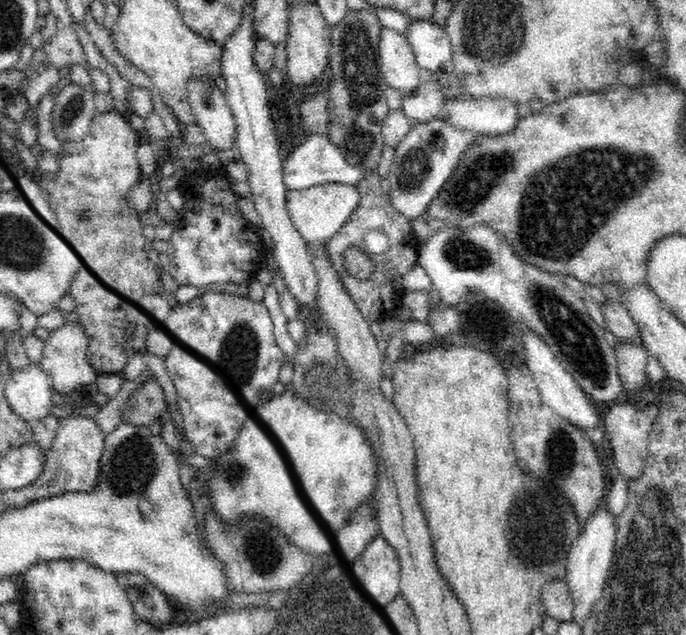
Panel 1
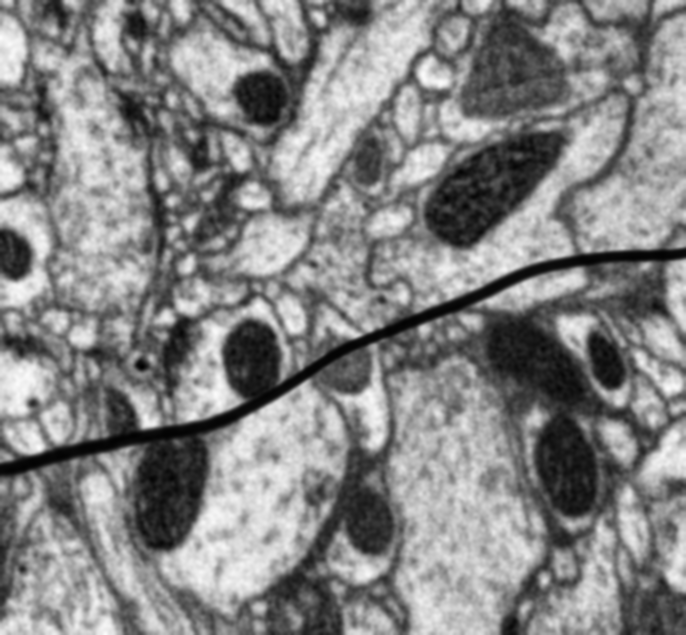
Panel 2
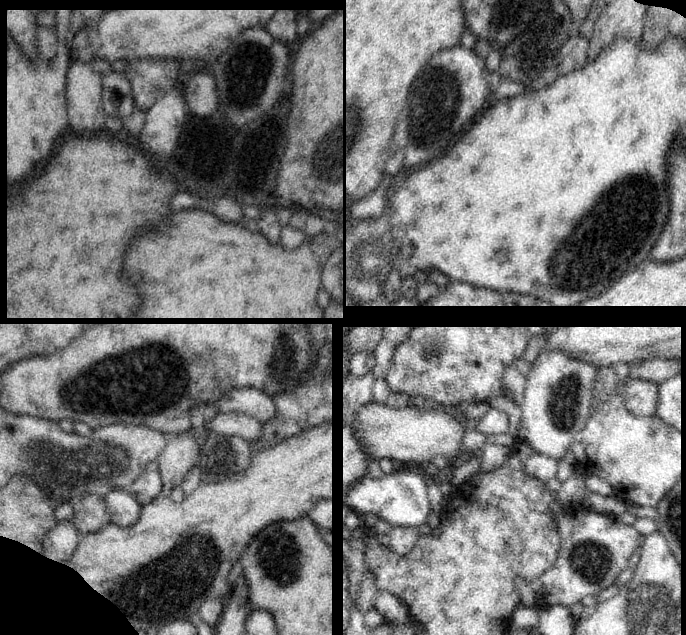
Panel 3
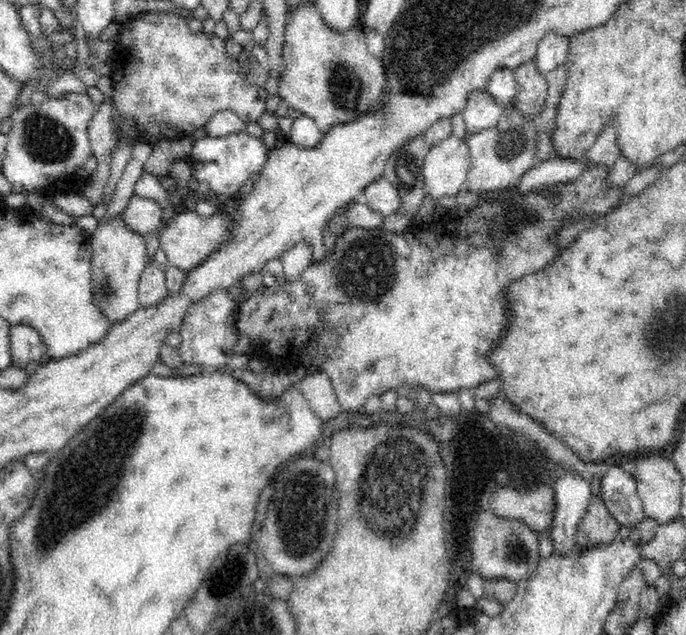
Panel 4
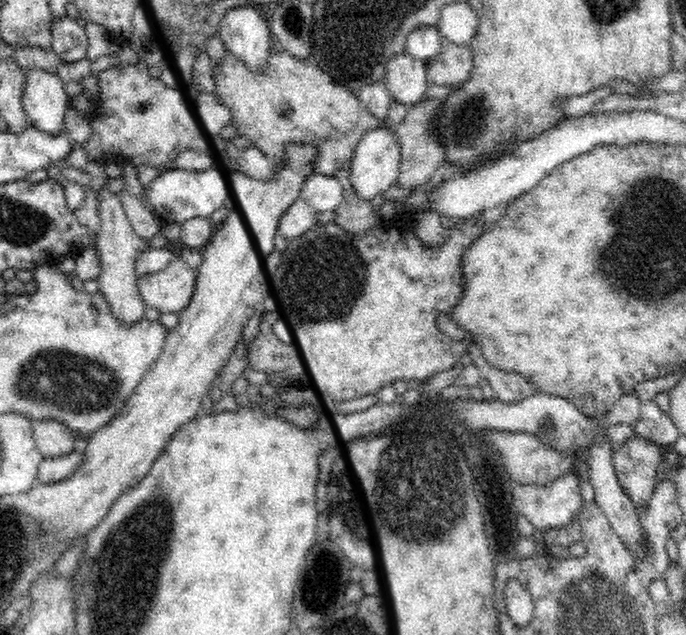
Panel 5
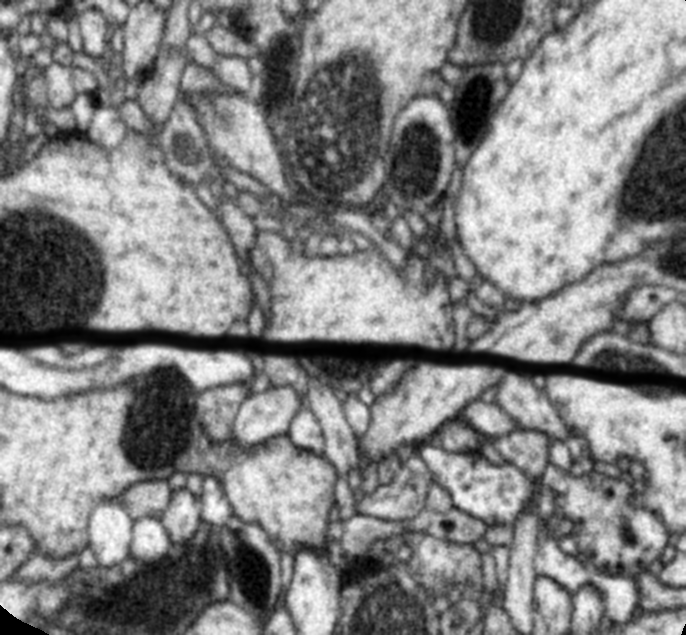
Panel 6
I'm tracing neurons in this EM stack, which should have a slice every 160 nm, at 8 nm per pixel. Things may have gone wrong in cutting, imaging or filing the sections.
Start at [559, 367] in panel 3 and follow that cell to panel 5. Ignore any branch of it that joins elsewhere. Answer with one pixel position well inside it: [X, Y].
[119, 246]

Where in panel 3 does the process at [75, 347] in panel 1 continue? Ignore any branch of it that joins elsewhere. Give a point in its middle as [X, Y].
[640, 397]

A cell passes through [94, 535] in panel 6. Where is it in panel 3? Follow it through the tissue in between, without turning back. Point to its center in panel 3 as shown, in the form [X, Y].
[59, 544]

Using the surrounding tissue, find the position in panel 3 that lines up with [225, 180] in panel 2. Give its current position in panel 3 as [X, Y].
[362, 509]

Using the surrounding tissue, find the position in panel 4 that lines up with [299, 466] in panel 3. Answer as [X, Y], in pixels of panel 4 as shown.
[337, 172]

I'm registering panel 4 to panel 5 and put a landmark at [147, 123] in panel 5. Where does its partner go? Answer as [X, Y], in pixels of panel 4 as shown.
[191, 77]

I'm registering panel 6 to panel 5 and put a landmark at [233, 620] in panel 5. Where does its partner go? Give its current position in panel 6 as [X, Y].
[574, 92]

